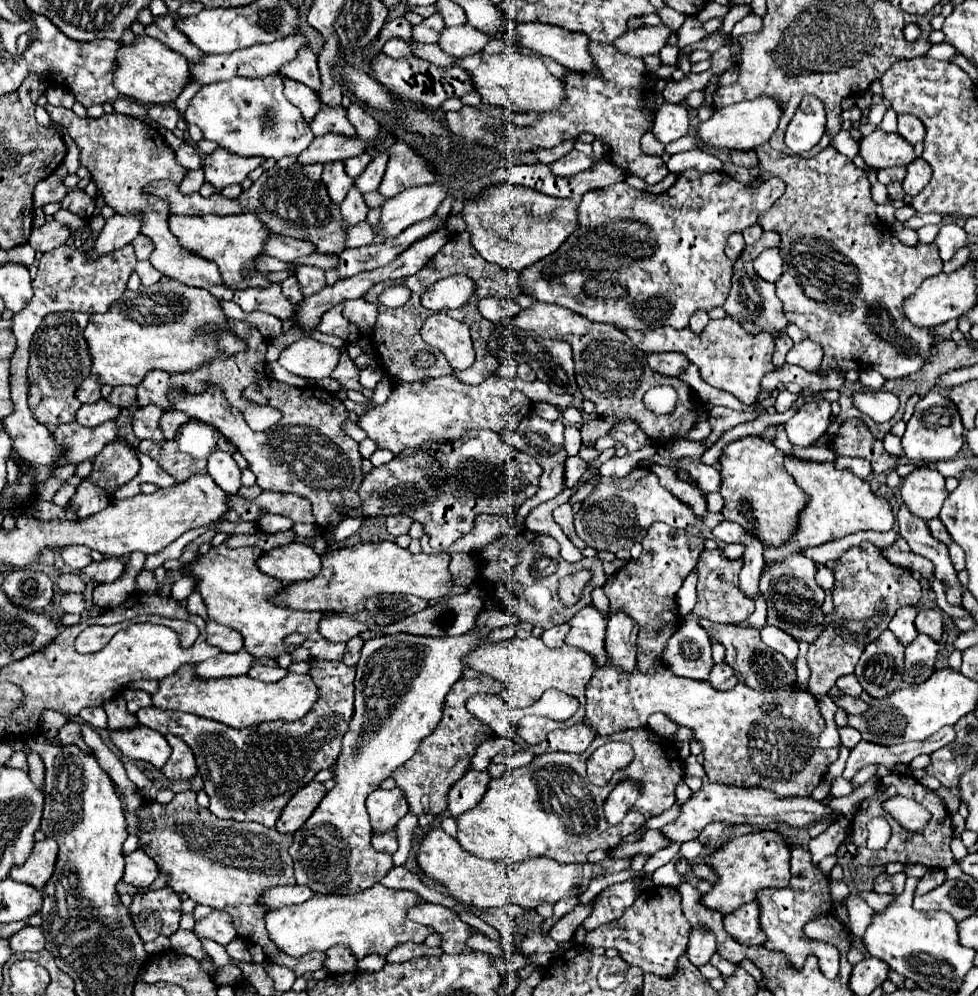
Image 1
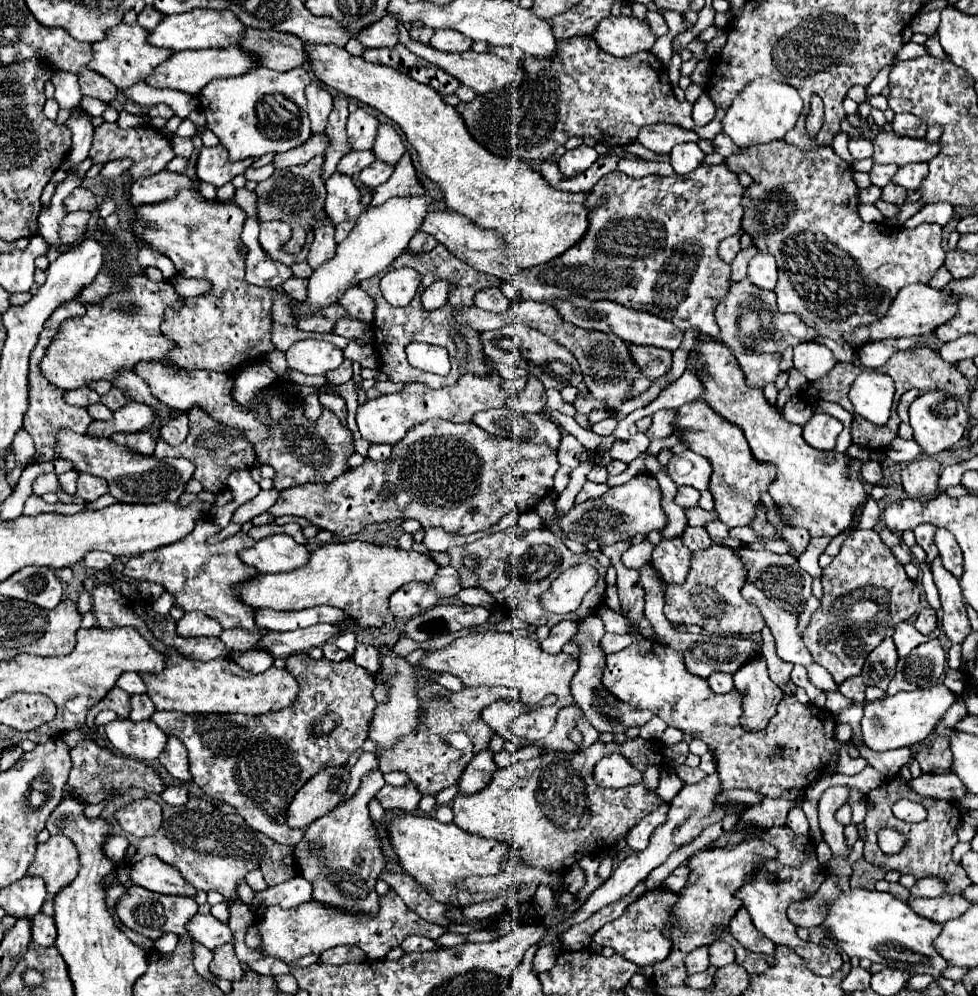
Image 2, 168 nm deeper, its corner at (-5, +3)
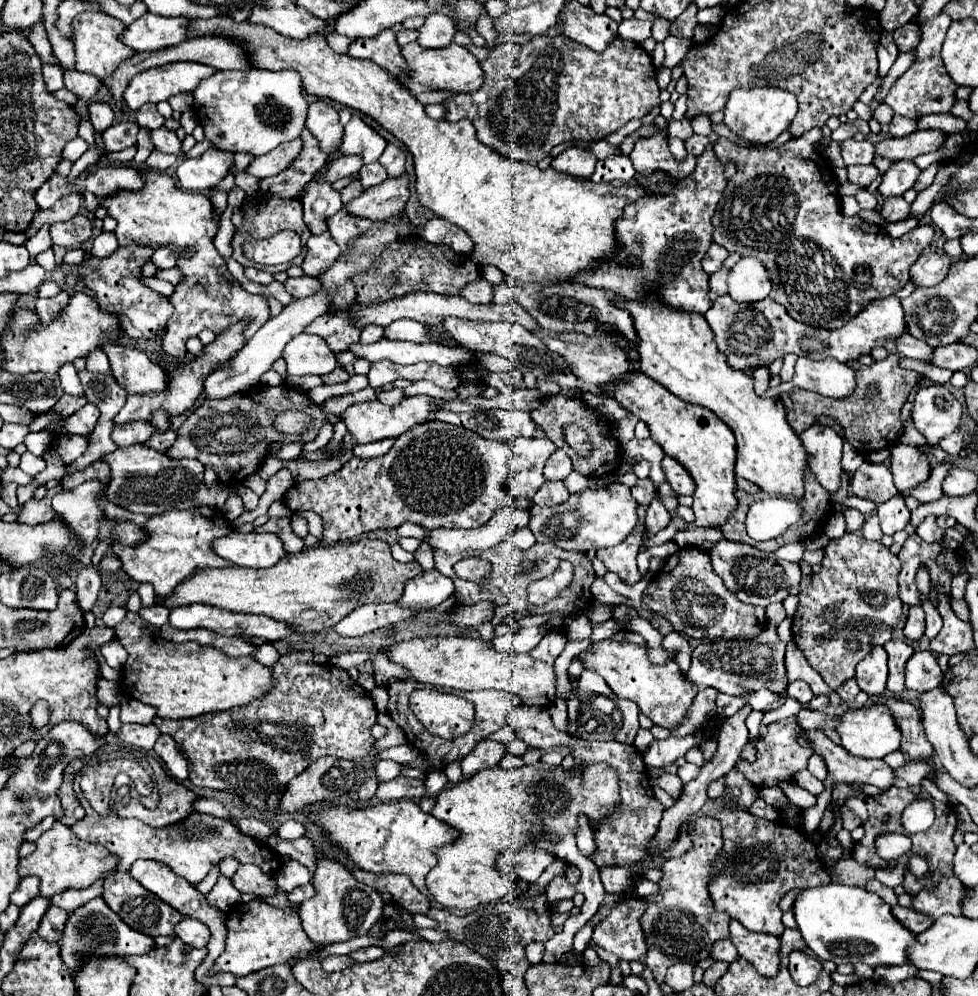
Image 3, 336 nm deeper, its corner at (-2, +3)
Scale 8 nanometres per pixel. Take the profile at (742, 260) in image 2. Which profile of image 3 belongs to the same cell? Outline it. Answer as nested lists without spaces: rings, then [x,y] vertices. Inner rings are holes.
[[[720,268],[718,272],[714,272],[710,276],[710,300],[716,300],[718,296],[726,294],[726,278],[728,278],[730,270],[728,268]]]

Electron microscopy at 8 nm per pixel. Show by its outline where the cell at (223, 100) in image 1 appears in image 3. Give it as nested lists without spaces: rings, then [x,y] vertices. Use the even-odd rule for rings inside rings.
[[[220,70],[202,80],[192,96],[196,120],[216,150],[248,152],[252,156],[268,154],[278,144],[300,138],[308,116],[302,78],[294,70]]]

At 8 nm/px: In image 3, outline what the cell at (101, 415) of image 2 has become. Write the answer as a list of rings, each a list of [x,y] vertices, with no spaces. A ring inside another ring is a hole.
[[[86,404],[82,406],[78,412],[74,412],[72,416],[66,418],[66,424],[62,428],[62,434],[80,434],[80,436],[88,436],[92,434],[96,422],[98,422],[98,408],[94,404]]]

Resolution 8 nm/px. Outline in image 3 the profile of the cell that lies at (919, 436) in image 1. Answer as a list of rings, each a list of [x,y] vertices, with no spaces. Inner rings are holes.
[[[932,384],[918,390],[912,406],[912,420],[926,442],[930,446],[938,446],[942,438],[958,430],[962,404],[946,386]]]

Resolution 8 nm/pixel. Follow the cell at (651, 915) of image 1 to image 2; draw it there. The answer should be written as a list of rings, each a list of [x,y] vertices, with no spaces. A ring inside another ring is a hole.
[[[665,888],[649,890],[649,894],[633,902],[633,906],[629,906],[629,910],[625,910],[625,914],[617,918],[617,922],[609,922],[601,930],[597,930],[597,934],[593,934],[593,942],[597,946],[611,946],[615,954],[623,956],[625,960],[637,966],[649,966],[649,964],[661,962],[667,958],[669,946],[671,946],[671,942],[661,934],[661,930],[671,920],[669,908],[673,906],[673,902],[677,902],[675,892],[665,890]]]

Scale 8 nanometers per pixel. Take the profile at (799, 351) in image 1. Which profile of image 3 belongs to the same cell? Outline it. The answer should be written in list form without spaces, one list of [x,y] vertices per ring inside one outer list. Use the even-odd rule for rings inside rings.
[[[800,356],[796,362],[794,378],[790,382],[781,383],[776,388],[769,388],[761,397],[780,398],[781,394],[790,392],[794,386],[814,390],[830,398],[850,396],[854,390],[854,370],[842,366],[840,362],[834,362],[834,358],[812,360]]]

